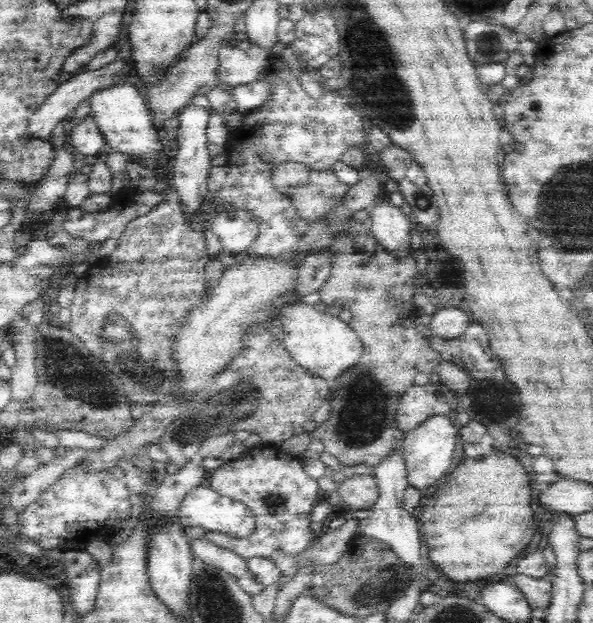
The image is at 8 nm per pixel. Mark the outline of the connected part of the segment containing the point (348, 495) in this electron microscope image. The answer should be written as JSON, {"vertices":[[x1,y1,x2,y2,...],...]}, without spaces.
{"vertices":[[373,474,345,478,338,483,337,491,341,495,341,506,349,513,355,510,370,510,379,496,379,487]]}

